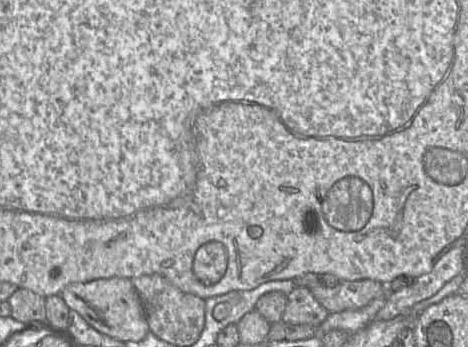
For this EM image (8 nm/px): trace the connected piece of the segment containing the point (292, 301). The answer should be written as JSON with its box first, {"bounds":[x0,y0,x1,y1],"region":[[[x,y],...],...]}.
{"bounds":[281,286,329,327],"region":[[[295,286],[287,295],[287,304],[281,321],[319,327],[329,312],[312,295],[308,287]]]}

